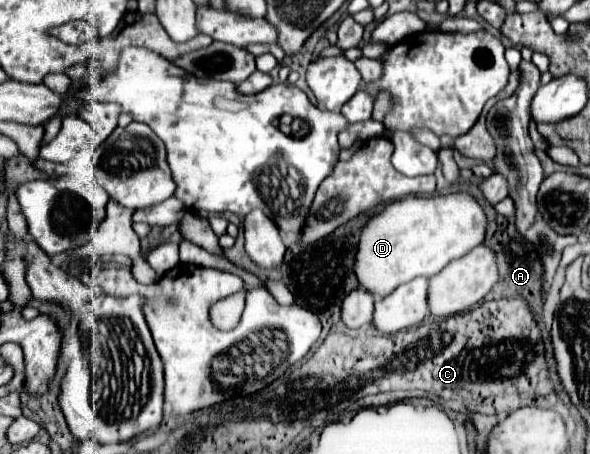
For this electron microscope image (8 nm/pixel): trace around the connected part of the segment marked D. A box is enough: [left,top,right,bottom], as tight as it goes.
[354,193,486,299]

